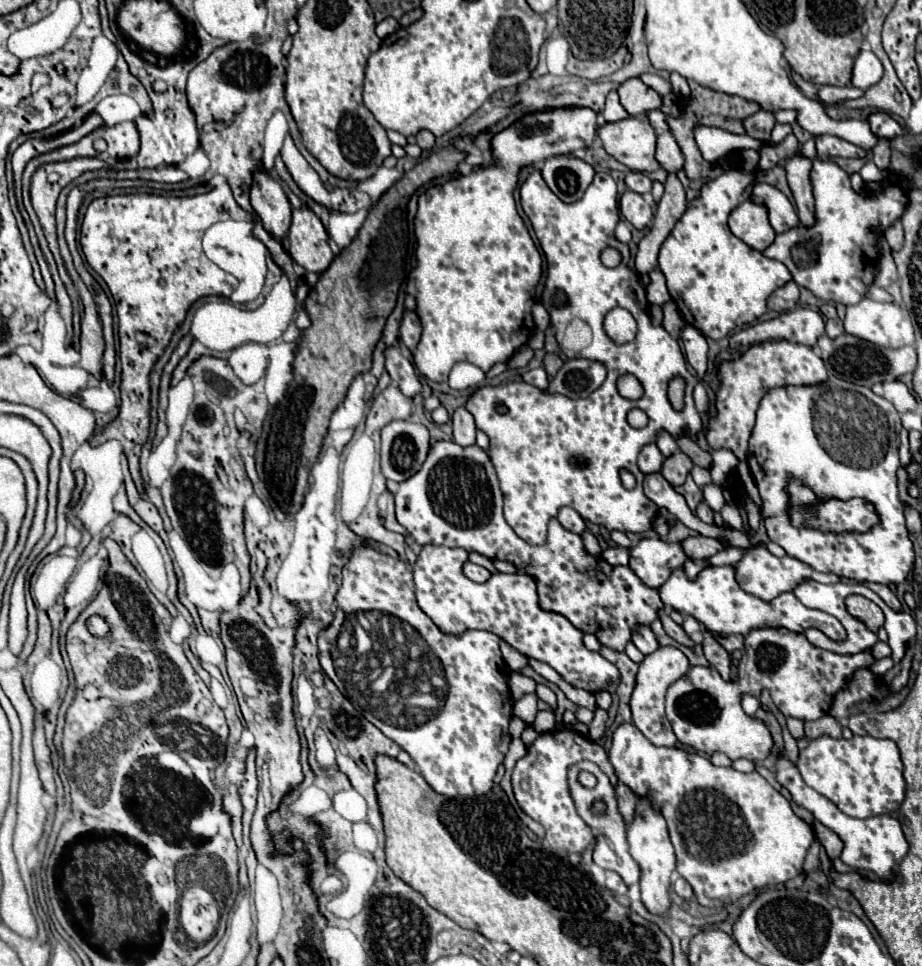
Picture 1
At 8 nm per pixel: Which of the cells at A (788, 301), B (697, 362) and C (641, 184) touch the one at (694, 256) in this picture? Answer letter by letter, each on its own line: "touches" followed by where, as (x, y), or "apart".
A: touches (773, 291)
B: touches (698, 330)
C: apart

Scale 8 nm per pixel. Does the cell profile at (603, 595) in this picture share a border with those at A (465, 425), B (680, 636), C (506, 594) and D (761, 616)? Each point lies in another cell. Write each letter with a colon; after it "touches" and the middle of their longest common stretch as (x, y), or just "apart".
A: touches (462, 446)
B: touches (656, 611)
C: touches (544, 609)
D: touches (659, 598)

